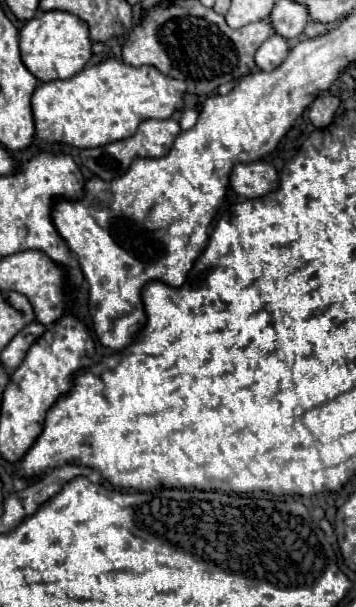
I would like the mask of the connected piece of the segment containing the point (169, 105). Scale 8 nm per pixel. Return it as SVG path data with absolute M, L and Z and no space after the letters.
M105 60L105 62L83 68L79 74L75 74L69 80L43 82L35 88L33 98L31 98L33 118L35 118L35 138L45 140L45 142L65 142L65 144L77 146L77 148L105 146L109 142L117 142L127 136L133 136L137 126L143 120L171 118L175 110L185 106L185 94L187 94L185 80L175 80L171 76L163 76L163 72L159 72L153 66L135 68L135 66L119 62L119 60Z

